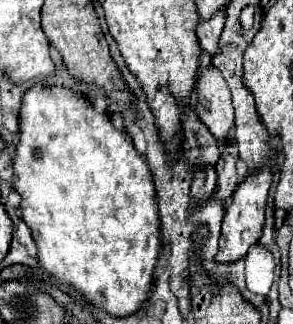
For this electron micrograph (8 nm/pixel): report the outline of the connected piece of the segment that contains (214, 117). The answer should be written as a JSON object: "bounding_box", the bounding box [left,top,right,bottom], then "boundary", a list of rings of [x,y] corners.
{"bounding_box":[195,65,235,145],"boundary":[[[213,65],[201,69],[199,75],[201,77],[195,85],[195,113],[221,145],[225,139],[233,137],[235,127],[231,93],[225,79]]]}

